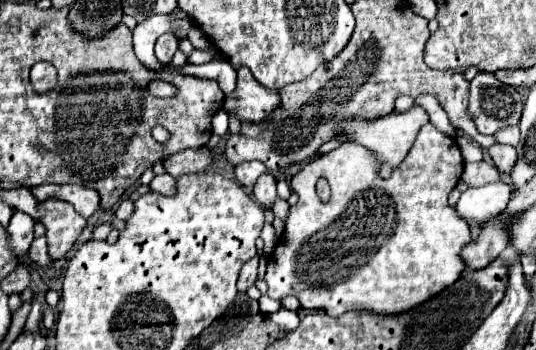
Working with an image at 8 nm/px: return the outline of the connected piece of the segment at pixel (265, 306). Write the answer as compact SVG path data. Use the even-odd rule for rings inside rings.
M262 295L258 303L260 303L260 313L262 313L262 315L272 315L272 313L276 313L276 311L282 307L280 301L270 299L268 295Z

